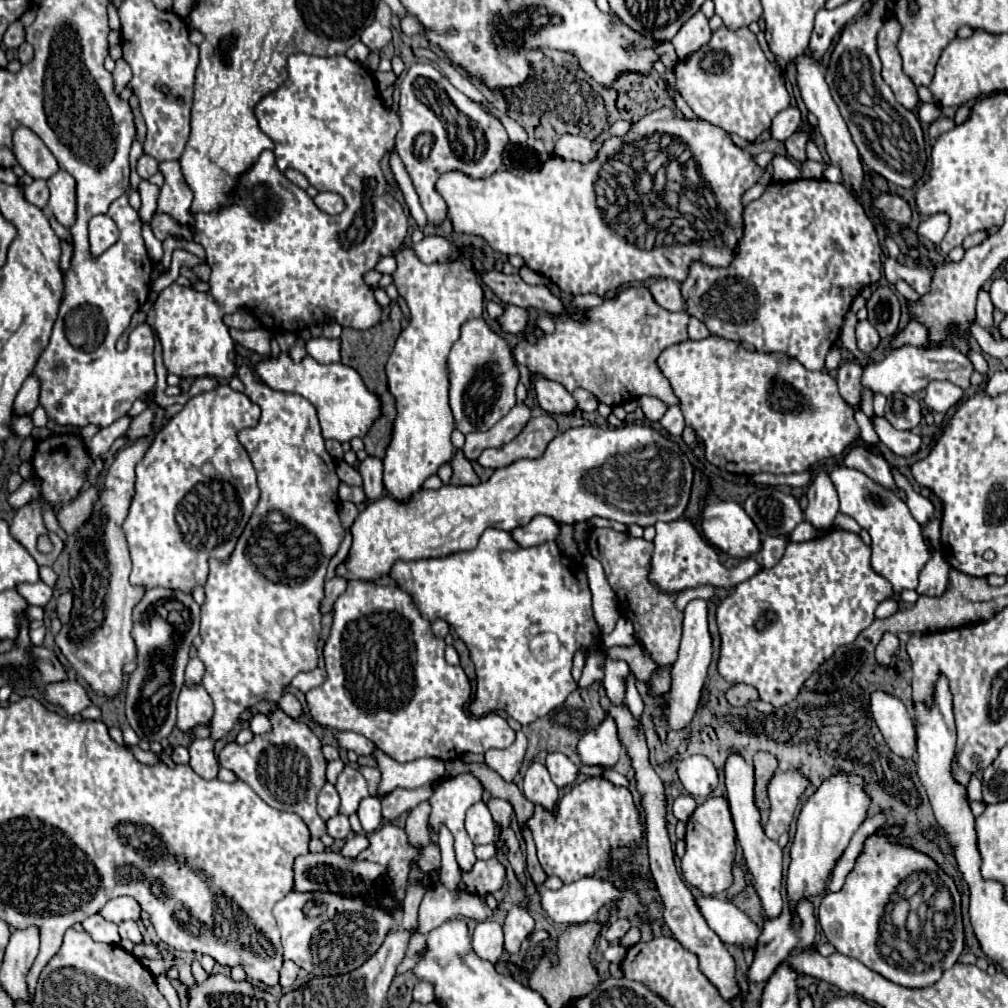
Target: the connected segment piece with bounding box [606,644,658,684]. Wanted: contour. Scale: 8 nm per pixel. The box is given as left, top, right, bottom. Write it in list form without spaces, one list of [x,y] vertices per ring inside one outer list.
[[[640,644],[624,648],[624,646],[612,646],[606,650],[606,654],[612,660],[626,660],[630,664],[632,674],[636,676],[636,680],[646,682],[654,676],[654,672],[658,670],[658,664],[648,656],[648,652],[644,652],[644,648],[640,648]]]

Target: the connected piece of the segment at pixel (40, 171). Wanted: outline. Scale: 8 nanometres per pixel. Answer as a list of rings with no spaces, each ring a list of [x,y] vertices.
[[[24,126],[14,132],[14,154],[18,158],[18,164],[32,178],[48,180],[58,172],[58,162],[52,152],[32,130]]]

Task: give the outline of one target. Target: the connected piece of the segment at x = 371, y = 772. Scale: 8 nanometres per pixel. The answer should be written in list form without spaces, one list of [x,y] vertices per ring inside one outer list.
[[[364,766],[364,768],[360,768],[360,772],[362,772],[364,778],[368,780],[370,794],[376,796],[376,786],[378,786],[378,780],[380,780],[380,772],[378,772],[378,768],[368,768],[368,766]]]

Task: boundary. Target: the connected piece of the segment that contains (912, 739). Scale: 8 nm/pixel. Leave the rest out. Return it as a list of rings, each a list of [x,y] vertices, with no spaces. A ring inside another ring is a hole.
[[[876,690],[870,696],[870,712],[890,750],[902,758],[912,758],[916,748],[916,730],[904,702],[894,694]]]

